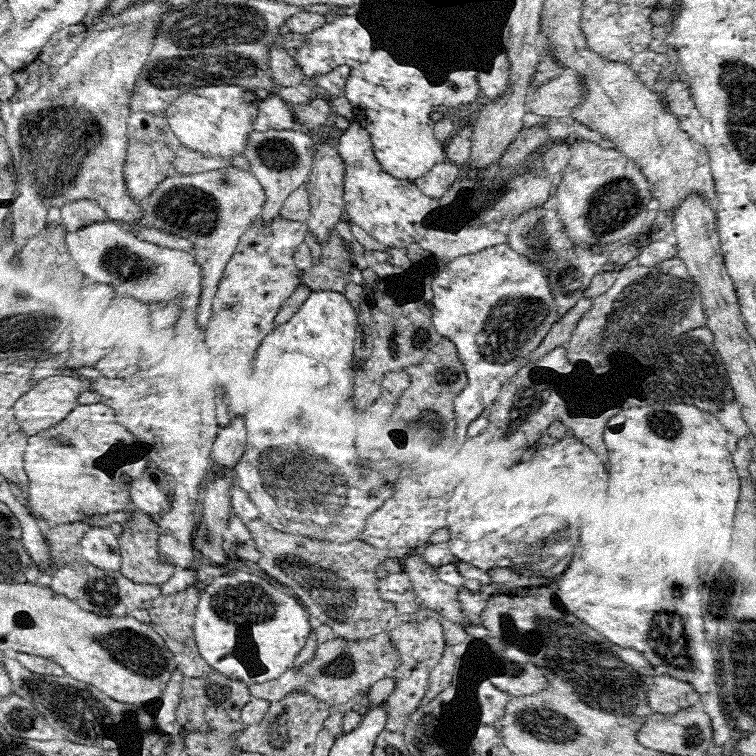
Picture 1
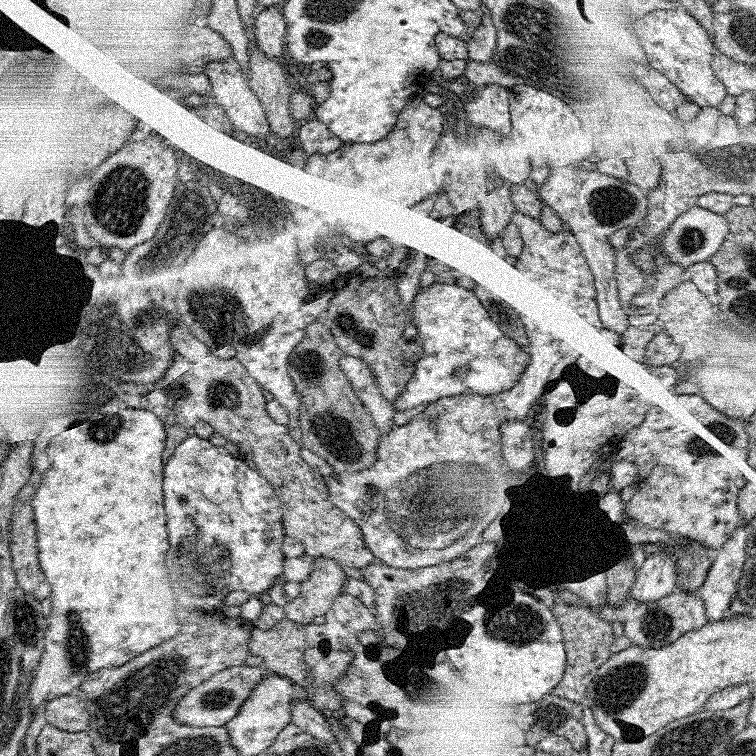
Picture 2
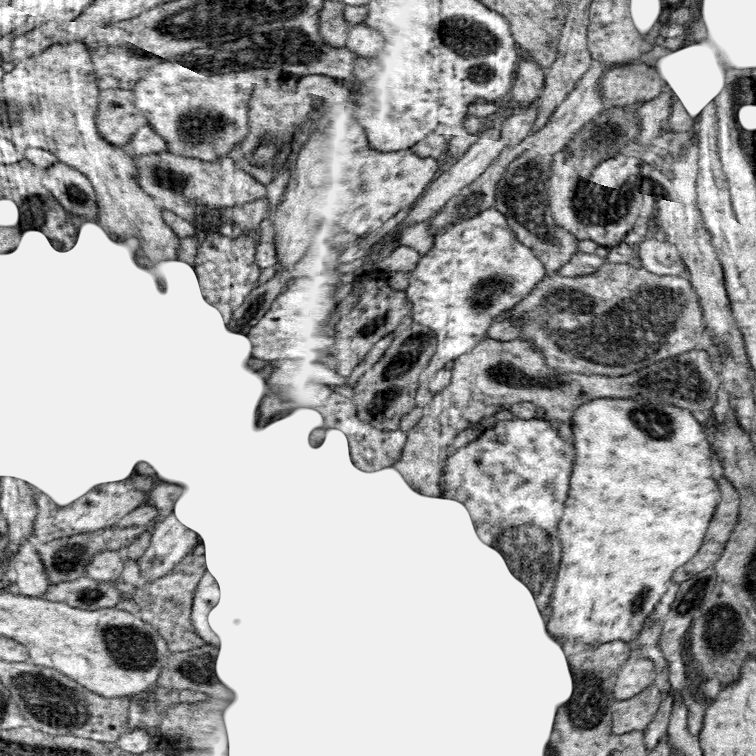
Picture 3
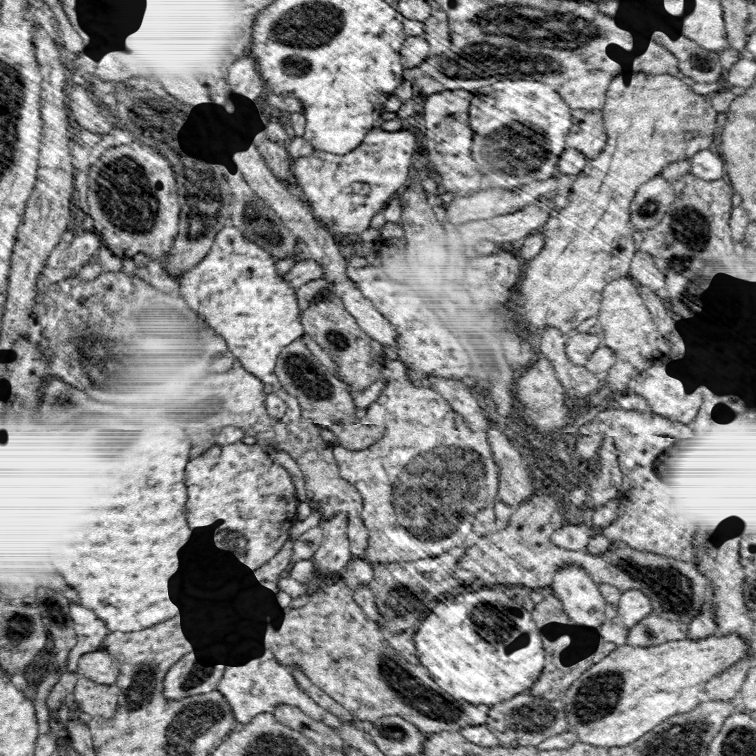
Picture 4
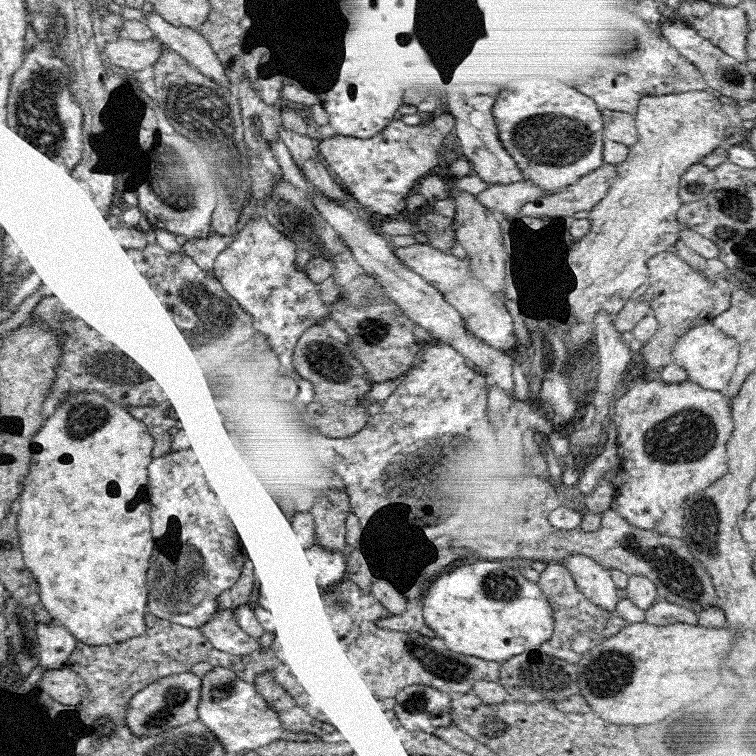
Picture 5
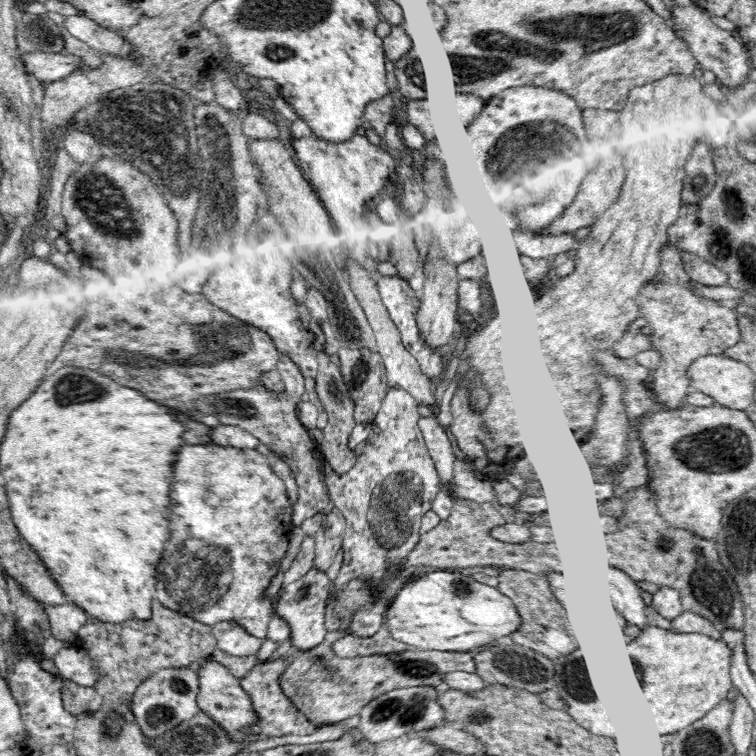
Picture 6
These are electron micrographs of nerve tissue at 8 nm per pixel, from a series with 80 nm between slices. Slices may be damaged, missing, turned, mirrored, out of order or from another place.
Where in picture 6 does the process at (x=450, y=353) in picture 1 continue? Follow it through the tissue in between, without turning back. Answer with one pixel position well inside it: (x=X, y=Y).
(x=332, y=391)

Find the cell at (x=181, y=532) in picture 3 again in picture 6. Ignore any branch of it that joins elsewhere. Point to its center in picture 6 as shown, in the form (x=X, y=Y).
(x=622, y=590)

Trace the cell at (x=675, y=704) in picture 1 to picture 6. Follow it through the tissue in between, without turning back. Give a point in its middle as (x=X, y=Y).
(x=77, y=665)

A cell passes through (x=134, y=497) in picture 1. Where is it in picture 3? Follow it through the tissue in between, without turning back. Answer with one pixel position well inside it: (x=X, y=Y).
(x=169, y=499)

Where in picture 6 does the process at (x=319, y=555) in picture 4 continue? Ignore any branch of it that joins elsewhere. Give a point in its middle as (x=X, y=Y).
(x=329, y=539)

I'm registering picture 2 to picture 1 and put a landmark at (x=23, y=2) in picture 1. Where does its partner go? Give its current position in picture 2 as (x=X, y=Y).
(x=698, y=46)

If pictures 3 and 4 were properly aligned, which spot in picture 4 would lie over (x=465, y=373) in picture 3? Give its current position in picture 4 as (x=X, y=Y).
(x=250, y=398)

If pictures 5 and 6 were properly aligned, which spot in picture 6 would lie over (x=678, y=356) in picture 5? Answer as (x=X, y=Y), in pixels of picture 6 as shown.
(x=694, y=382)

